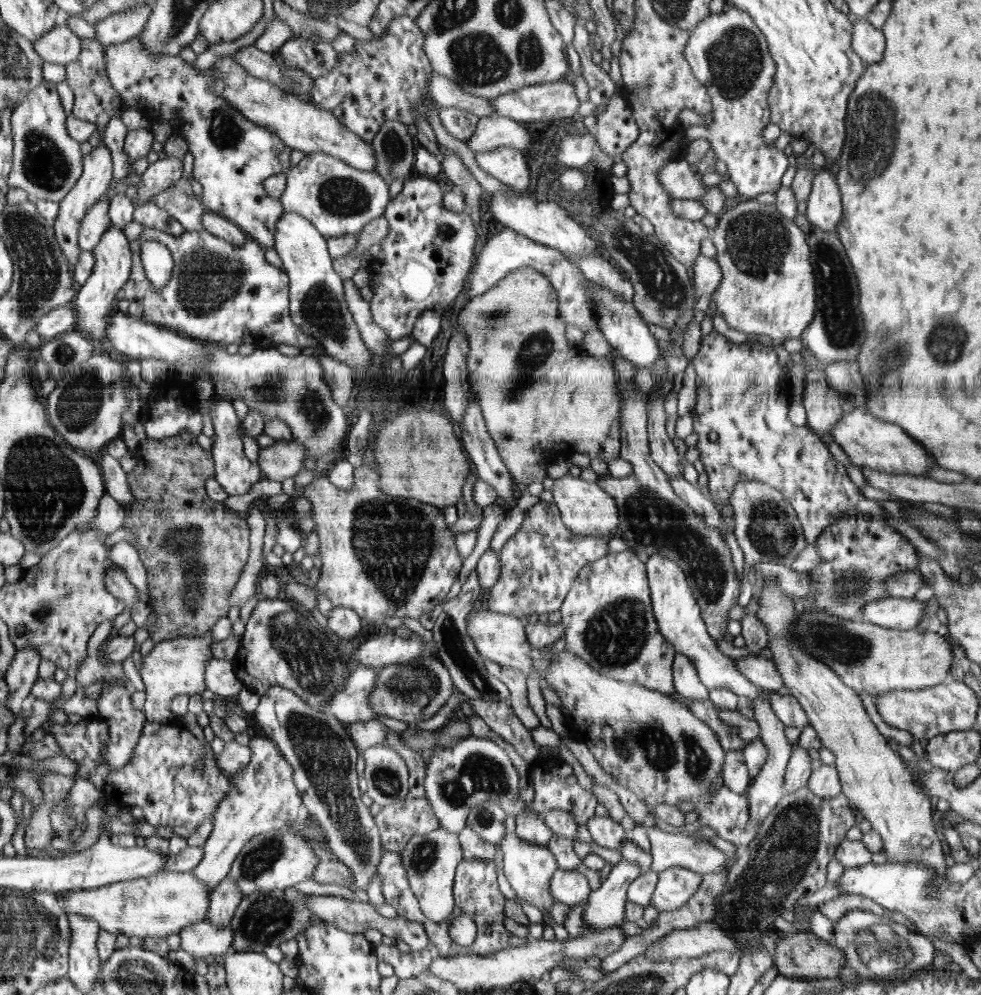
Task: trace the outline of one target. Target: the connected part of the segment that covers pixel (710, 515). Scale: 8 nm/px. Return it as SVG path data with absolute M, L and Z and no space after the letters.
M683 475L669 479L674 492L688 505L710 528L718 529L722 524L722 514L716 504L699 488L684 479Z

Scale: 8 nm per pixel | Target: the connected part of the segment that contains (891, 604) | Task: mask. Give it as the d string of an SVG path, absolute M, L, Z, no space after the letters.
M884 598L866 604L860 610L863 622L888 629L917 629L924 618L926 602L910 598Z

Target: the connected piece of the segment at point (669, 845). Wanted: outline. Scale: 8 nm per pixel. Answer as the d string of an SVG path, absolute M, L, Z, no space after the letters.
M646 827L645 832L647 832L647 836L651 842L649 855L652 863L650 868L656 873L672 867L688 868L692 872L697 872L700 875L730 870L730 868L727 868L727 860L729 857L714 847L711 842L702 839L693 839L690 835L686 834L667 833L649 827Z

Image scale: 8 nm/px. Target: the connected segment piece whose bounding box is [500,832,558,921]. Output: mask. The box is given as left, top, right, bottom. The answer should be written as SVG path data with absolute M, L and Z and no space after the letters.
M516 832L505 834L500 842L503 854L503 870L508 882L520 900L537 906L546 921L550 918L548 911L554 906L555 900L550 890L552 875L557 872L558 863L555 856L545 846L532 844L522 840Z

